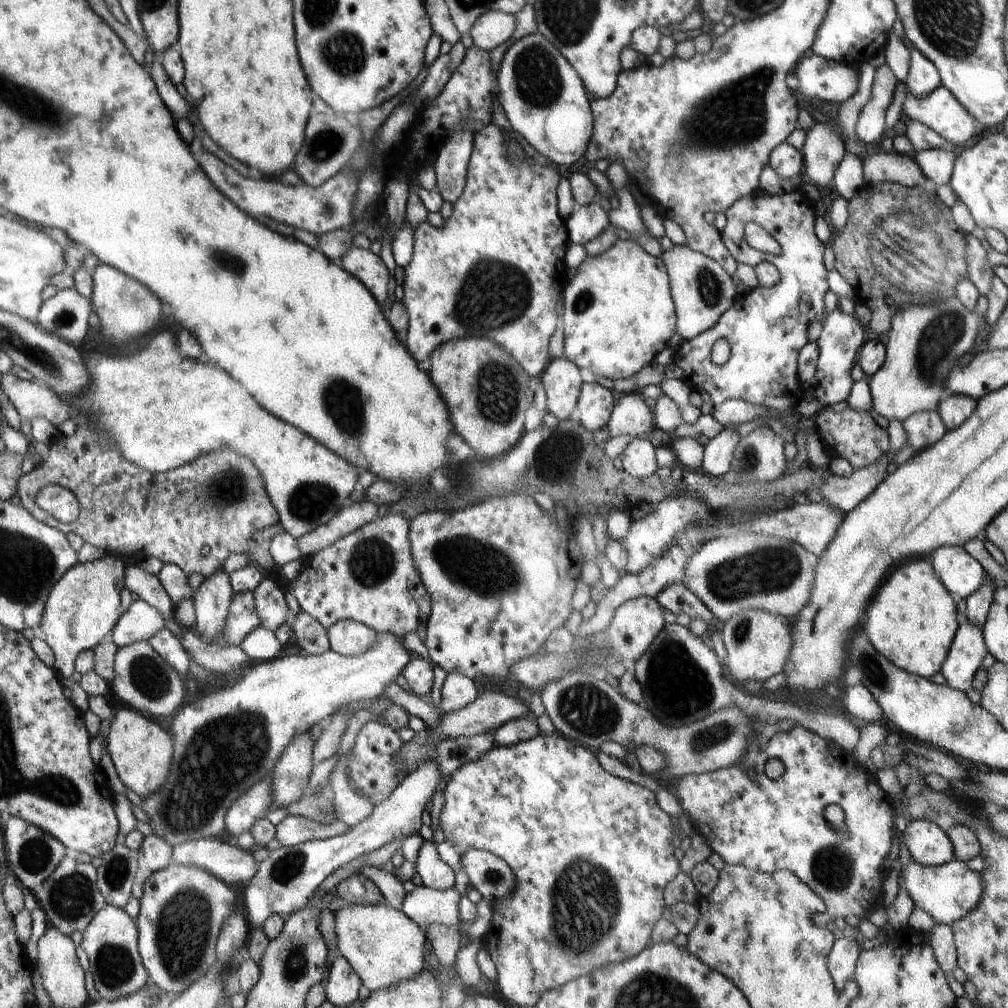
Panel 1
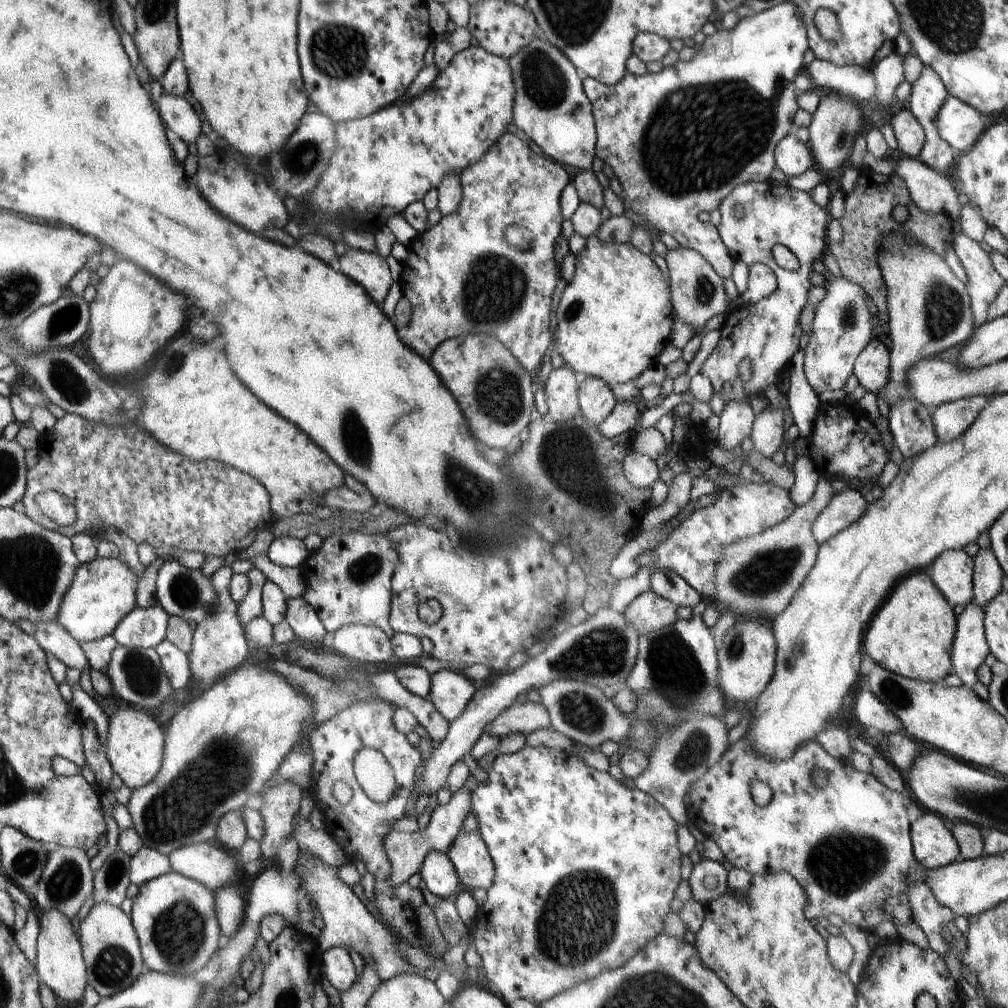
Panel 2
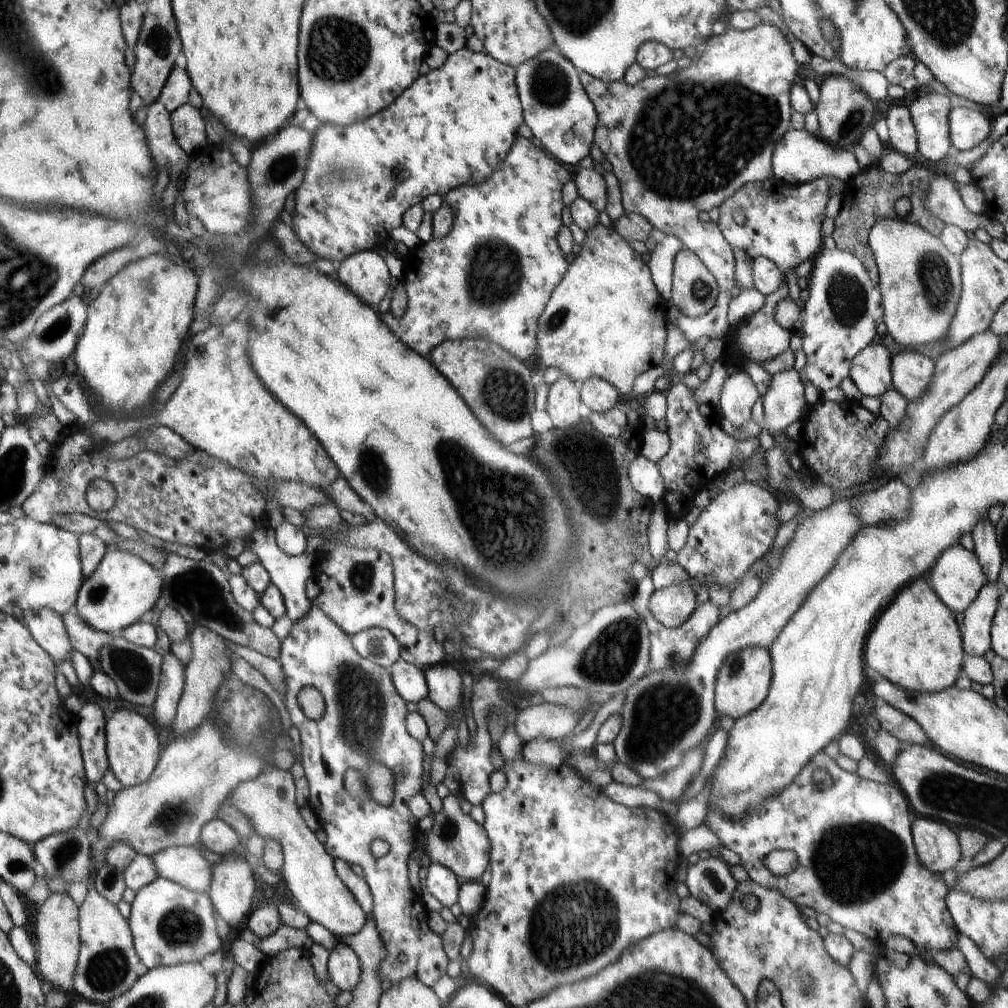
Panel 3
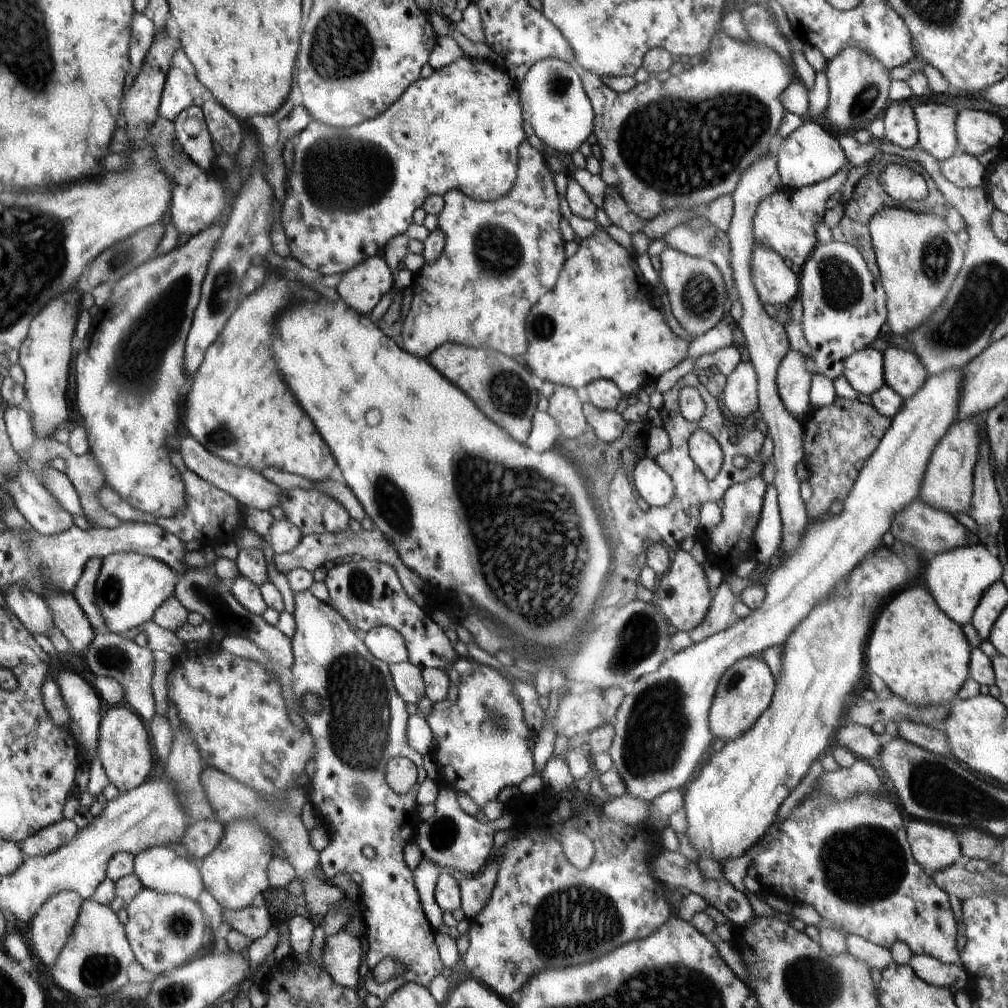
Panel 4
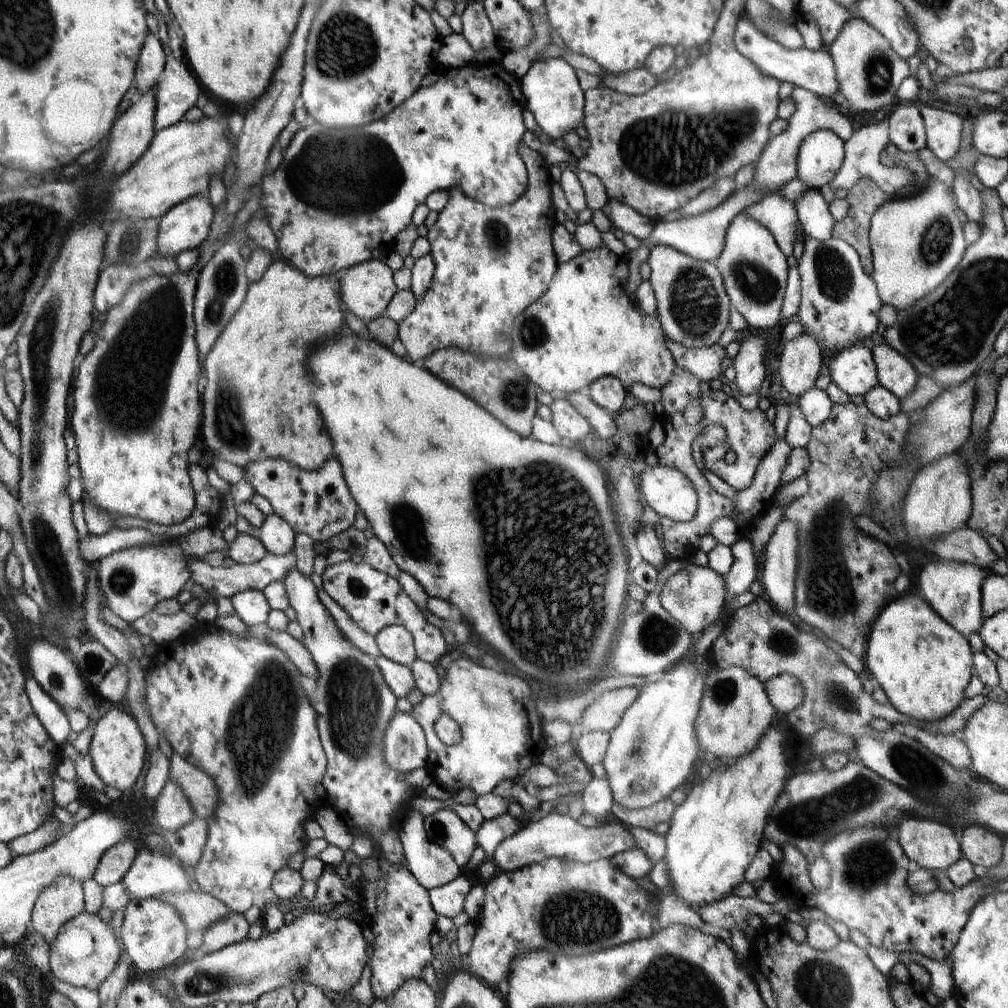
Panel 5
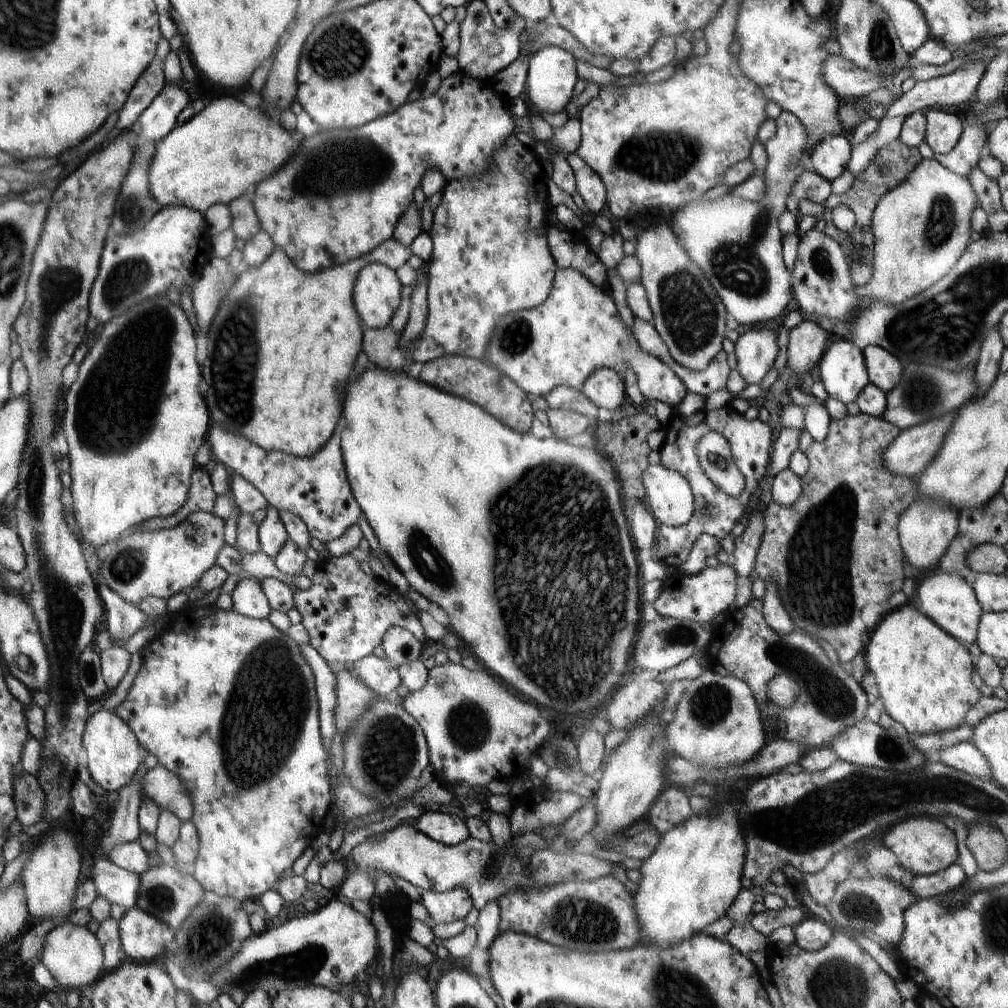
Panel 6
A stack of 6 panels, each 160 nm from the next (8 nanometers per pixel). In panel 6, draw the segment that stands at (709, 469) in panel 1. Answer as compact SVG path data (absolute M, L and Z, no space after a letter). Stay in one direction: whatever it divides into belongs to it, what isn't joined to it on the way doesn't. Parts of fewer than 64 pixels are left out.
M754 327L735 343L737 370L746 384L761 384L773 368L778 354L777 334L764 327Z

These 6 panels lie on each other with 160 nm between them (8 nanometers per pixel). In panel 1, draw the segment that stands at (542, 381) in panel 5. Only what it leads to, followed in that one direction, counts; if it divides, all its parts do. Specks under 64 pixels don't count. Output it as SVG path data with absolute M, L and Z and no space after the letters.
M616 240L616 243L608 249L606 252L600 253L598 256L594 256L594 258L590 258L587 256L584 258L584 261L572 278L571 282L565 286L564 290L564 304L563 304L563 312L562 314L562 330L564 330L564 356L569 362L572 362L577 368L581 370L590 370L592 374L595 374L596 377L600 376L600 378L610 378L610 380L625 380L628 378L634 377L634 375L645 368L647 365L653 363L653 359L669 347L670 338L675 334L676 329L676 314L675 314L675 306L671 296L669 278L667 274L667 270L665 268L664 262L661 258L654 258L648 252L645 252L639 244L636 242L629 240Z

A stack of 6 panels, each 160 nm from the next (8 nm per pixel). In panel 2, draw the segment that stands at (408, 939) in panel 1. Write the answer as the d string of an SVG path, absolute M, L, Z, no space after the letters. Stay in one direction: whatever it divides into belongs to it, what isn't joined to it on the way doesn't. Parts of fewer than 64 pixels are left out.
M299 848L299 855L295 862L293 872L297 875L300 883L301 895L310 898L310 909L324 921L324 929L320 936L314 940L320 952L325 953L332 947L352 948L364 961L370 959L376 964L376 970L381 981L390 980L400 973L416 972L418 969L402 958L399 946L402 944L393 935L379 918L372 914L363 901L352 889L338 877L336 868L322 862L317 856Z

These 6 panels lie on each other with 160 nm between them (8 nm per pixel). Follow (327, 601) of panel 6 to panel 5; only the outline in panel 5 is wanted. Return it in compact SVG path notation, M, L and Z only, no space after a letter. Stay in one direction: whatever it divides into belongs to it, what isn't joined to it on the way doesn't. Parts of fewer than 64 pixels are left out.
M342 562L337 565L329 565L321 574L322 588L328 596L346 611L346 614L356 623L358 628L362 628L366 634L376 636L383 628L390 625L400 625L412 635L416 656L431 665L438 664L439 658L446 655L448 644L444 640L439 628L430 624L416 603L402 589L398 580L388 576L383 572L374 570L368 563L356 564L353 562Z

